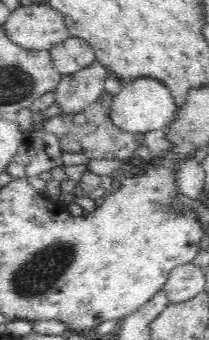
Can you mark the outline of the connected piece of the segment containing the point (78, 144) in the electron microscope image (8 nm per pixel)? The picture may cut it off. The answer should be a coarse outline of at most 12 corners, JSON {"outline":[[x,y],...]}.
{"outline":[[108,92],[76,115],[58,114],[43,130],[63,153],[124,162],[141,134],[116,129]]}

